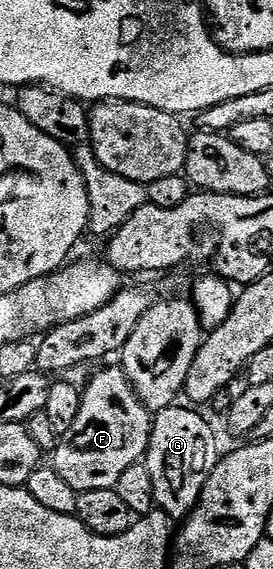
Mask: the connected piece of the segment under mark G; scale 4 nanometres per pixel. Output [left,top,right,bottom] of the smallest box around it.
[143,404,219,520]

